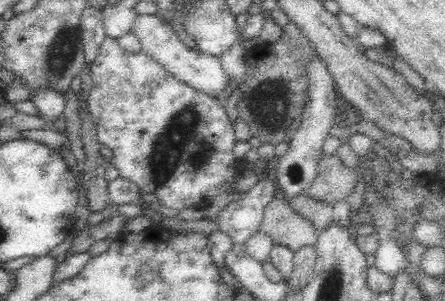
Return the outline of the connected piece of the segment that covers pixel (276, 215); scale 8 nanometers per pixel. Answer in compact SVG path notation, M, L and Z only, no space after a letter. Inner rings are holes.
M281 195L266 205L259 231L268 235L273 244L288 247L294 253L302 247L315 246L319 237L312 223L292 210Z

